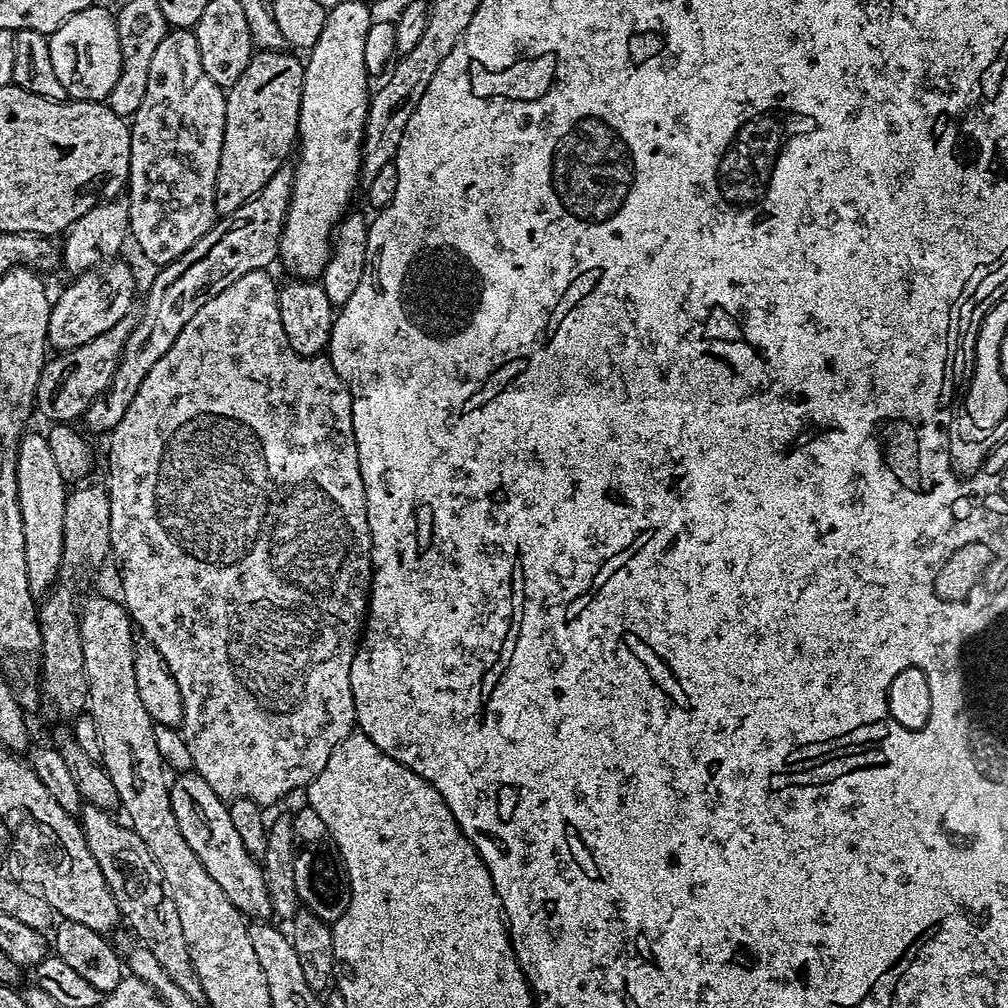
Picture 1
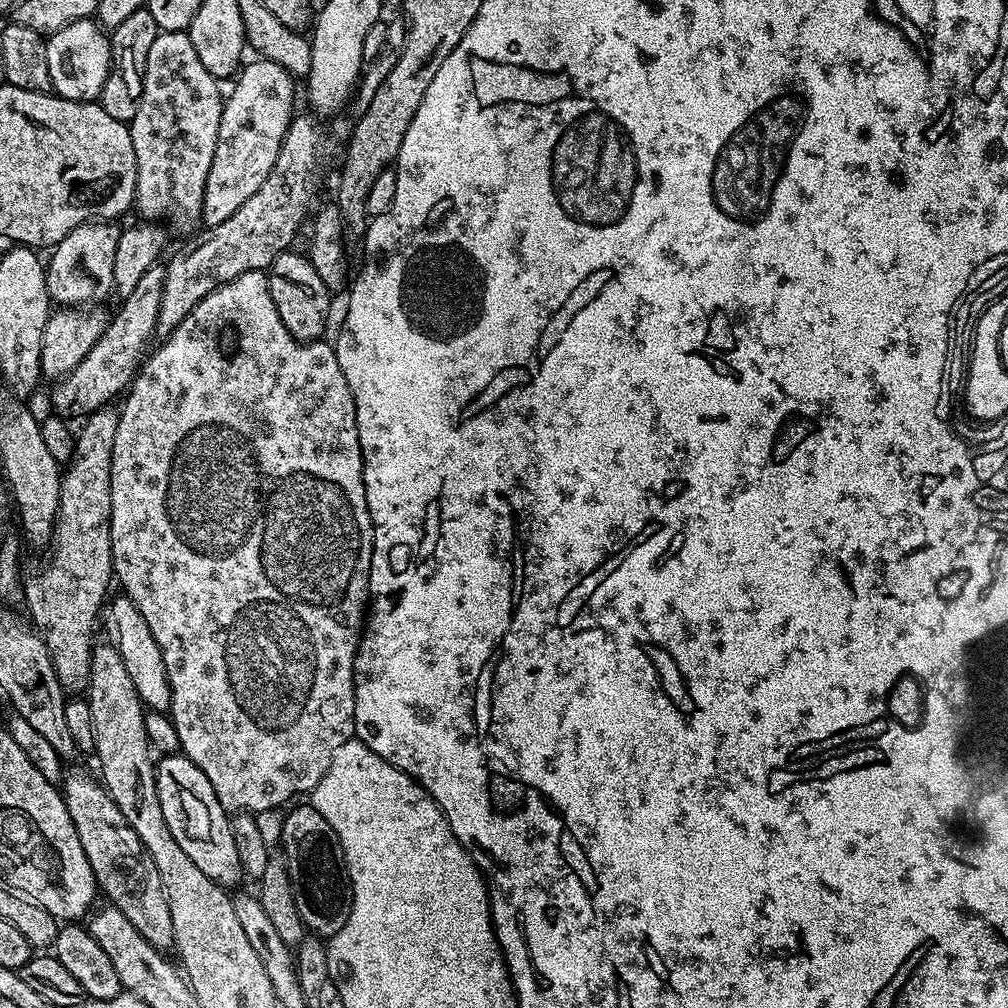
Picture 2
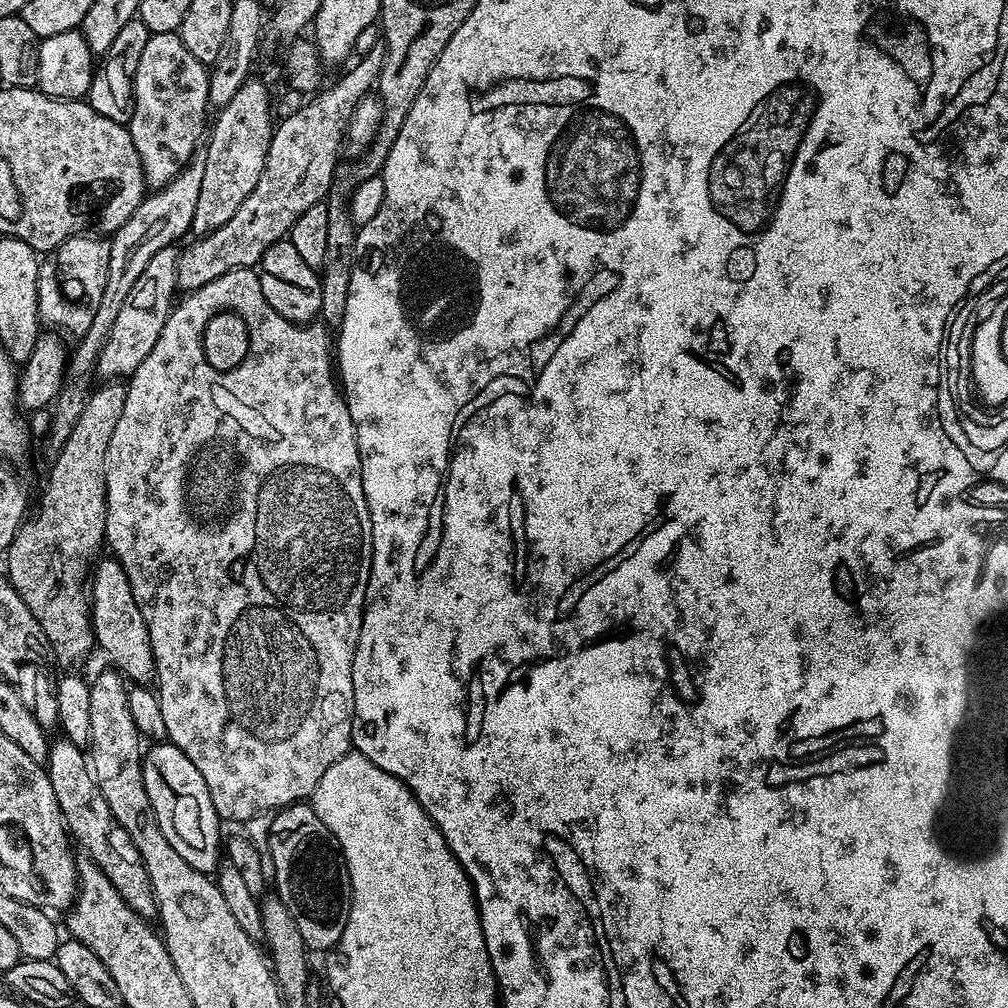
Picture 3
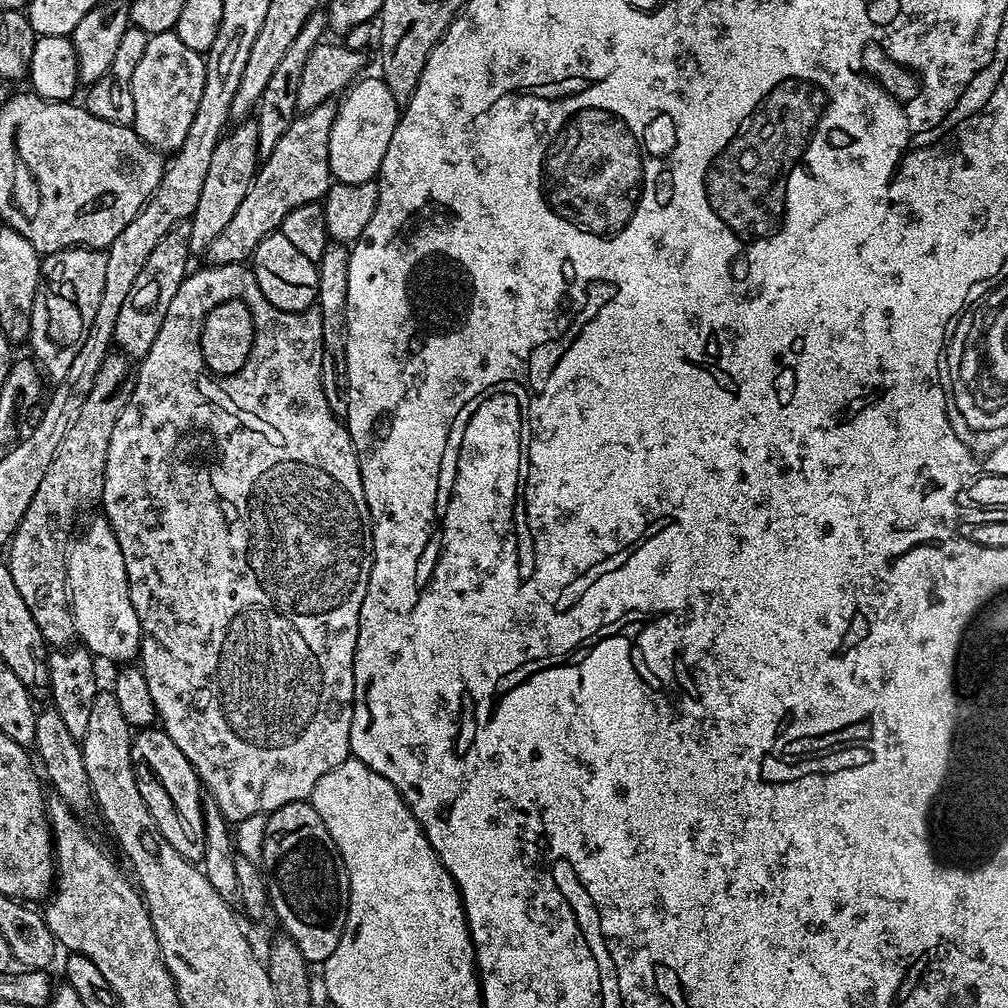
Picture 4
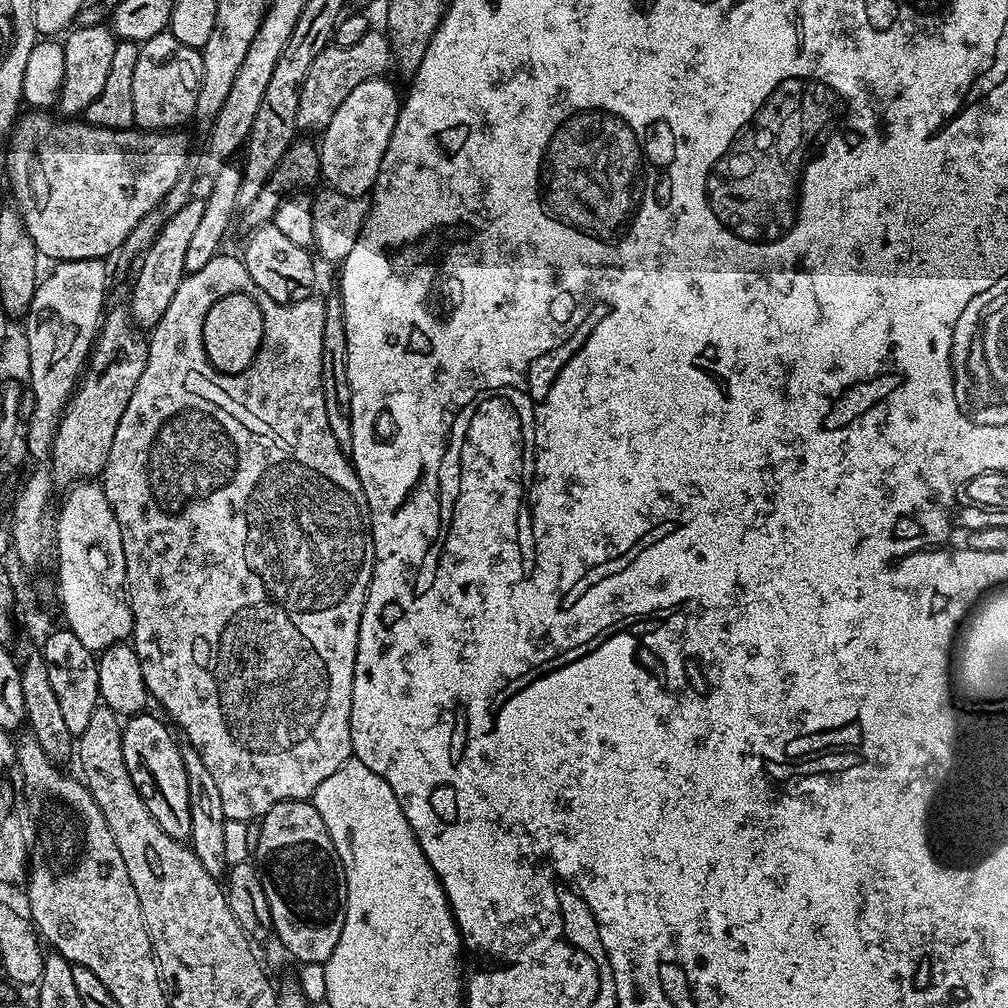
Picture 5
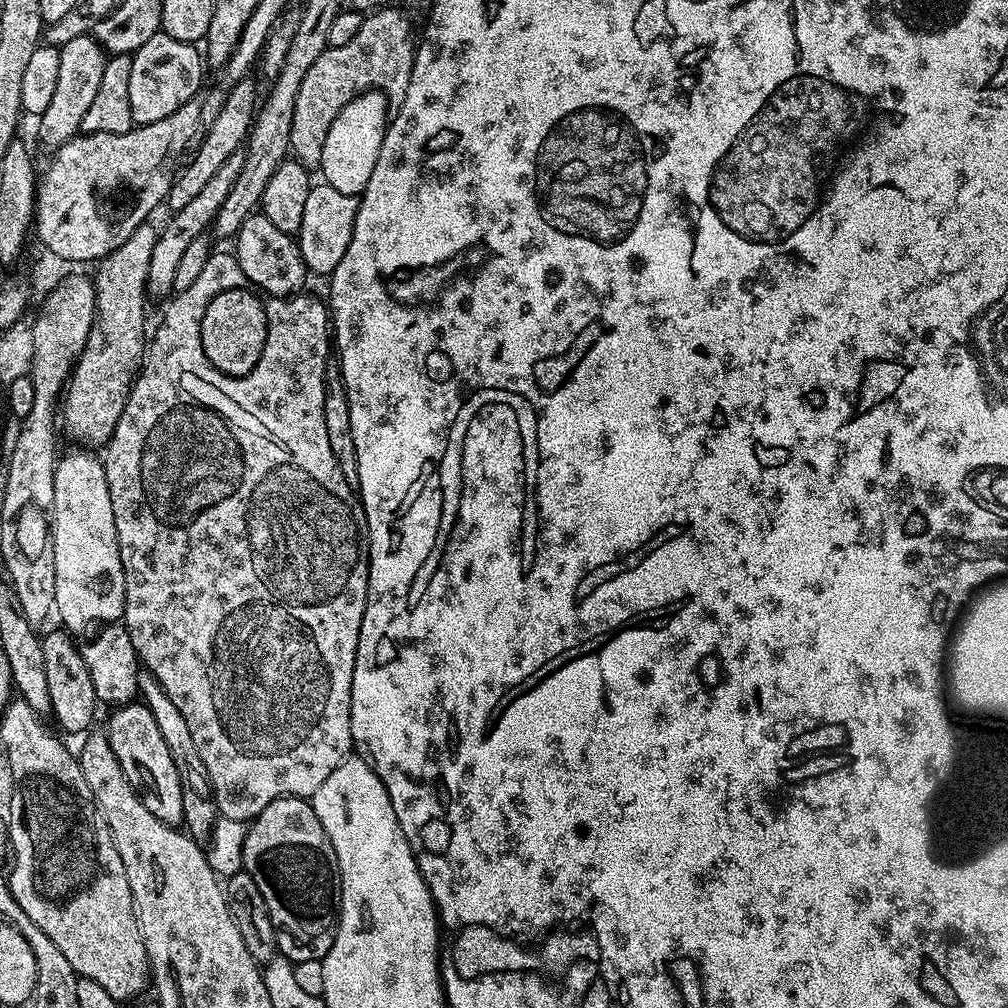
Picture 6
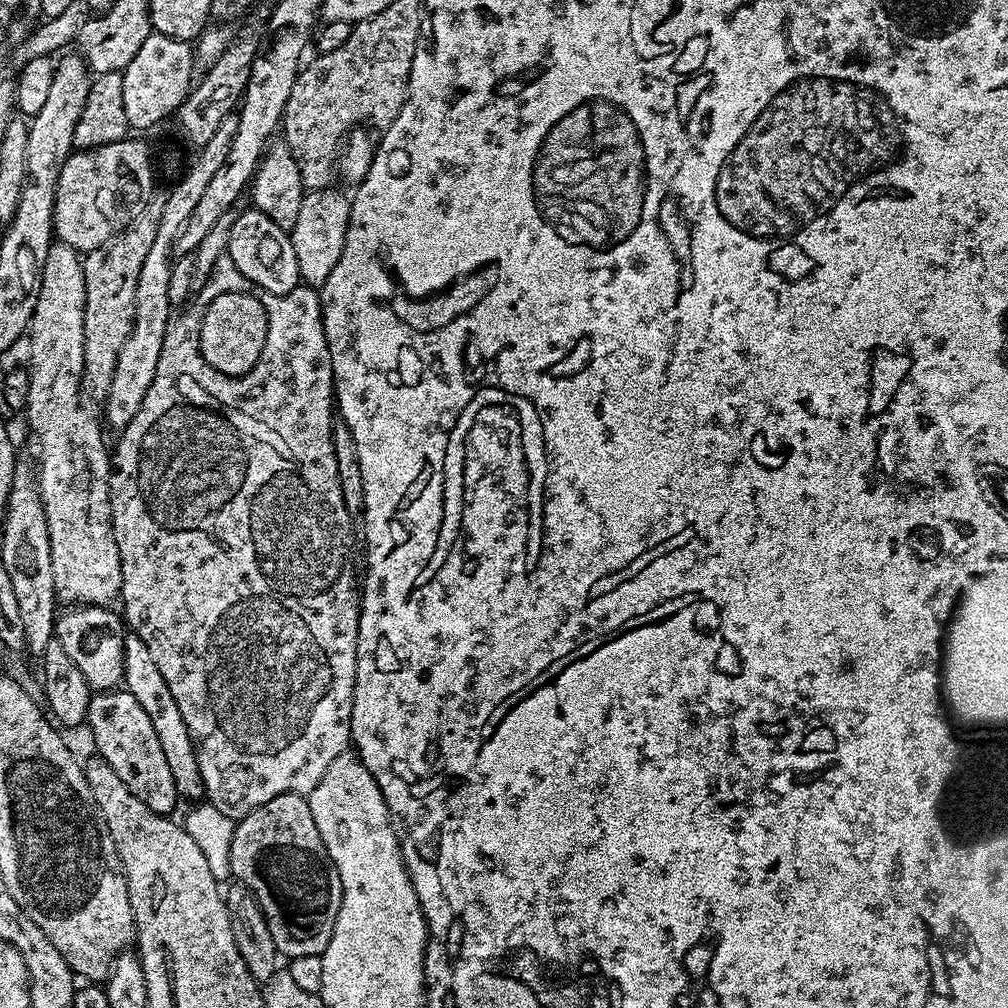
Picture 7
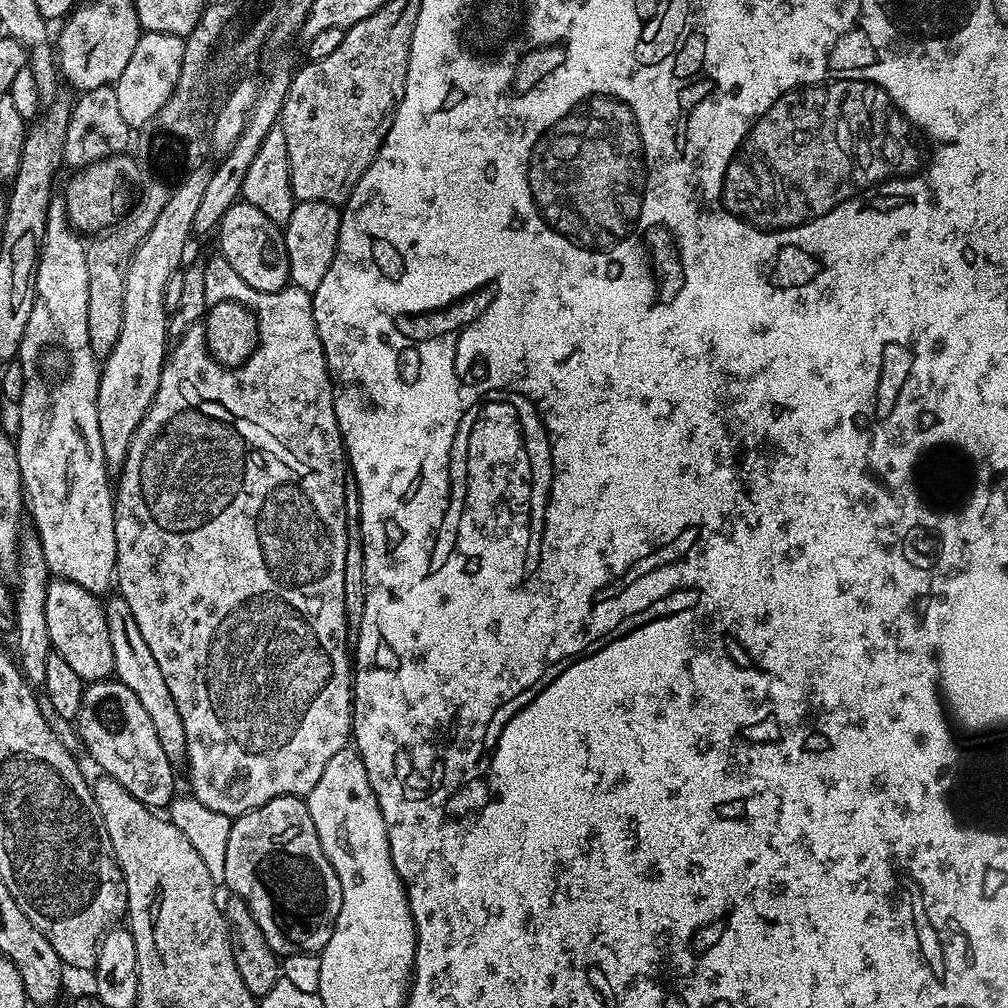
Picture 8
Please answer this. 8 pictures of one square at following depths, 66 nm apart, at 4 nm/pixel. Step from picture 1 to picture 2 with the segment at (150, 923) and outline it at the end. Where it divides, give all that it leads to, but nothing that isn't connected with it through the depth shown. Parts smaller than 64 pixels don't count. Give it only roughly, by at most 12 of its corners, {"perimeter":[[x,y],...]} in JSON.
{"perimeter":[[62,776],[66,810],[107,903],[150,946],[174,922],[158,866],[107,787]]}

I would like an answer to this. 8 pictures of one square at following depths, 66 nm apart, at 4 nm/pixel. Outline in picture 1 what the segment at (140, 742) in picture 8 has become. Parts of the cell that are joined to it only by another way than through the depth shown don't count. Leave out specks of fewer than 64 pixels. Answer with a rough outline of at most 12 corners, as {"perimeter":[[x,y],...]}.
{"perimeter":[[195,770],[171,781],[178,826],[240,915],[273,915],[263,863]]}

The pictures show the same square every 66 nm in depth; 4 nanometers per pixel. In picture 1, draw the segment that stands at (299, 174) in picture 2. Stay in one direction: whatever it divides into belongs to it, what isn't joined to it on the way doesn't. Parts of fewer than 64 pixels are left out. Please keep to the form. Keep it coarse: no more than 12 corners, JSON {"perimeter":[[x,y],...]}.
{"perimeter":[[291,167],[157,271],[112,384],[82,417],[108,434],[182,326],[277,263]]}

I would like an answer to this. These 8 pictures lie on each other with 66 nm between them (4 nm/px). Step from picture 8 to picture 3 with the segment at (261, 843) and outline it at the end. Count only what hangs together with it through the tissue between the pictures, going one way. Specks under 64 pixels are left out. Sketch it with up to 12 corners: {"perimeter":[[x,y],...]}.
{"perimeter":[[311,803],[271,820],[274,894],[327,953],[352,905],[342,850]]}

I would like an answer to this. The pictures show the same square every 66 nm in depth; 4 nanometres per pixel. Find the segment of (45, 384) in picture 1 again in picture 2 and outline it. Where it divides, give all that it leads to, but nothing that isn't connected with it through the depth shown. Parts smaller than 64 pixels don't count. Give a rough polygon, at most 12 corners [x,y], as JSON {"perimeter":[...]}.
{"perimeter":[[164,268],[146,270],[78,365],[57,413],[96,412],[131,385],[156,336]]}

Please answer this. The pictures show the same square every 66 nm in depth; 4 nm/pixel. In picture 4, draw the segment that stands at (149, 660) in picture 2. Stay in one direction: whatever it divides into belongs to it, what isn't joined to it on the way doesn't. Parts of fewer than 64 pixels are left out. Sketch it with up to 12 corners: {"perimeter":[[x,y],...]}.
{"perimeter":[[103,515],[71,541],[79,643],[116,666],[140,655],[122,546]]}

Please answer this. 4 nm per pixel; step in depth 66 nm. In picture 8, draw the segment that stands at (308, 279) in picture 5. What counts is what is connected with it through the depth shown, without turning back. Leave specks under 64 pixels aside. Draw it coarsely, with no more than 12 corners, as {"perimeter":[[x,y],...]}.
{"perimeter":[[232,204],[219,255],[259,292],[289,287],[281,225]]}

